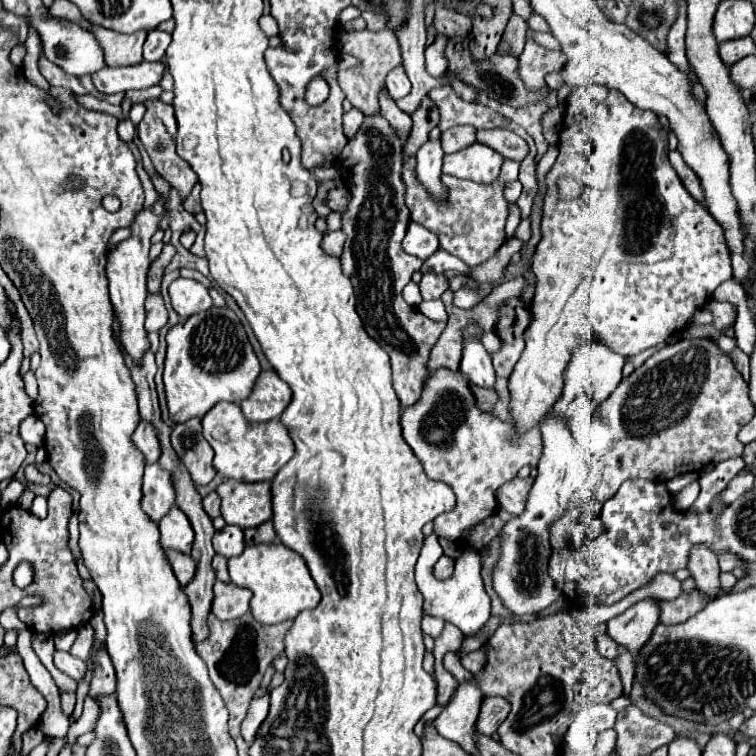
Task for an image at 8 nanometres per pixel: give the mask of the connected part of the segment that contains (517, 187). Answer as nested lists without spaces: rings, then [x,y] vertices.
[[[512,181],[512,183],[508,183],[508,185],[504,187],[504,197],[506,197],[508,203],[516,203],[516,199],[520,197],[520,193],[522,193],[520,181]]]

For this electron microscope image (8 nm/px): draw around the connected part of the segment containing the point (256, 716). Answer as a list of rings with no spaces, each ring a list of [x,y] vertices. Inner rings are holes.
[[[262,695],[262,697],[252,701],[252,705],[250,705],[250,709],[248,709],[248,713],[246,713],[244,721],[242,721],[242,737],[244,737],[246,743],[254,741],[260,723],[268,715],[268,709],[270,709],[270,697],[268,695]]]

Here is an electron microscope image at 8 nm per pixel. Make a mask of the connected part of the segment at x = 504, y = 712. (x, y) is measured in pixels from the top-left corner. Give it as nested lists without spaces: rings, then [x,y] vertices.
[[[486,697],[482,701],[482,709],[480,709],[480,717],[478,717],[478,733],[490,737],[498,731],[498,727],[504,723],[504,719],[510,713],[510,703],[502,697]]]

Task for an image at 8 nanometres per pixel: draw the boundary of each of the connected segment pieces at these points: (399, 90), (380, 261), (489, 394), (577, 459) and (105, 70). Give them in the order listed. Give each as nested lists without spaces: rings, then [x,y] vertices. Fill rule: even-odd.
[[[396,67],[396,69],[392,69],[388,73],[386,89],[388,89],[388,93],[390,93],[390,97],[394,101],[398,101],[398,99],[402,99],[402,97],[406,97],[410,93],[410,81],[408,81],[408,77],[404,73],[404,67]]]
[[[380,115],[366,117],[356,137],[346,145],[342,151],[342,183],[350,191],[352,199],[348,205],[348,211],[342,213],[342,231],[346,233],[344,251],[340,255],[342,271],[346,277],[352,279],[358,303],[358,315],[364,323],[364,329],[370,337],[374,337],[382,349],[390,355],[392,365],[392,387],[400,399],[402,407],[410,407],[420,399],[424,377],[426,377],[426,361],[430,355],[430,349],[438,341],[440,333],[444,331],[444,323],[436,323],[422,315],[418,309],[410,307],[404,297],[402,289],[410,283],[412,275],[420,271],[422,261],[418,257],[412,257],[404,253],[402,239],[406,235],[408,223],[410,223],[410,211],[404,203],[404,183],[402,183],[402,141],[396,137],[394,129],[388,125],[388,121]]]
[[[472,387],[470,389],[474,391],[474,397],[476,397],[476,407],[482,409],[482,411],[490,411],[496,403],[496,391],[494,389],[482,389],[482,387]]]
[[[546,415],[538,427],[542,429],[544,441],[544,453],[538,463],[538,477],[528,493],[524,513],[516,515],[502,527],[500,557],[492,571],[492,589],[498,593],[502,605],[512,615],[536,615],[560,597],[552,577],[548,577],[548,557],[552,555],[548,529],[552,521],[562,517],[574,493],[588,479],[584,455],[580,447],[576,447],[576,441],[566,429],[566,423]]]
[[[146,63],[134,67],[104,66],[91,75],[98,91],[107,95],[126,93],[132,89],[146,89],[160,83],[164,71],[164,63]]]

